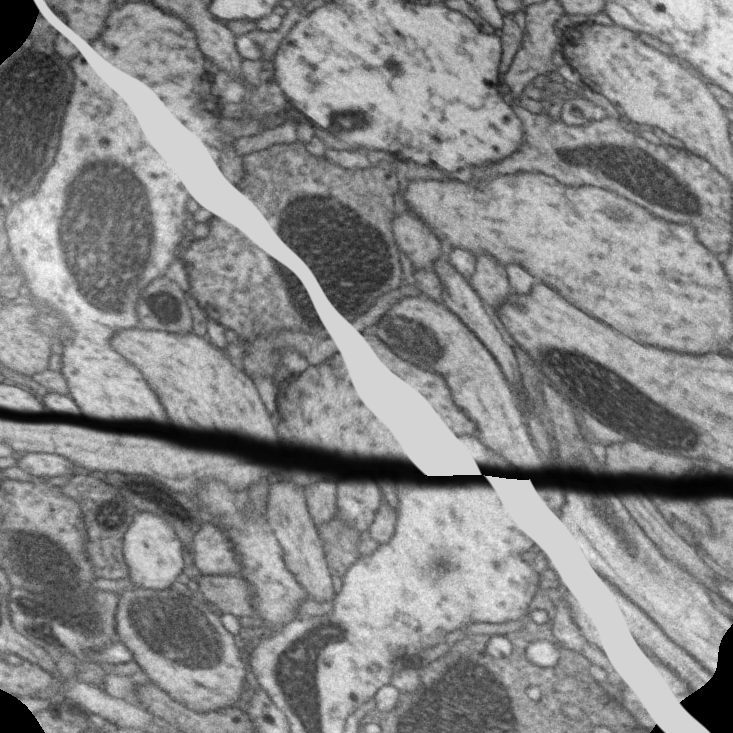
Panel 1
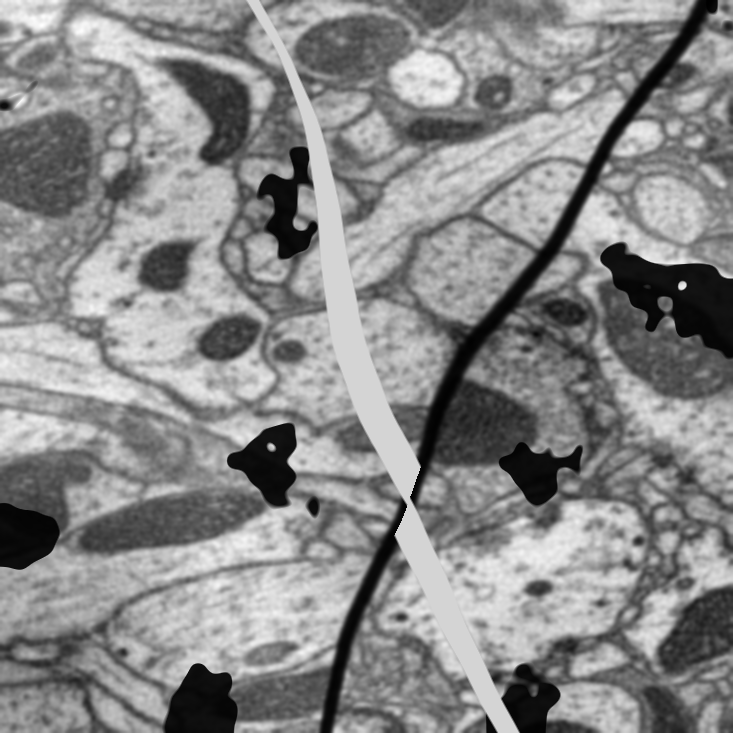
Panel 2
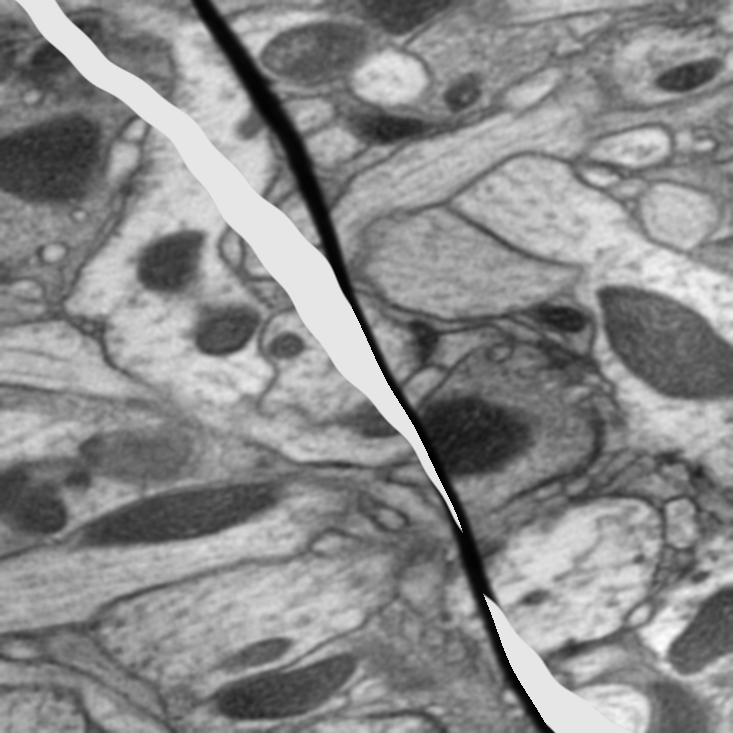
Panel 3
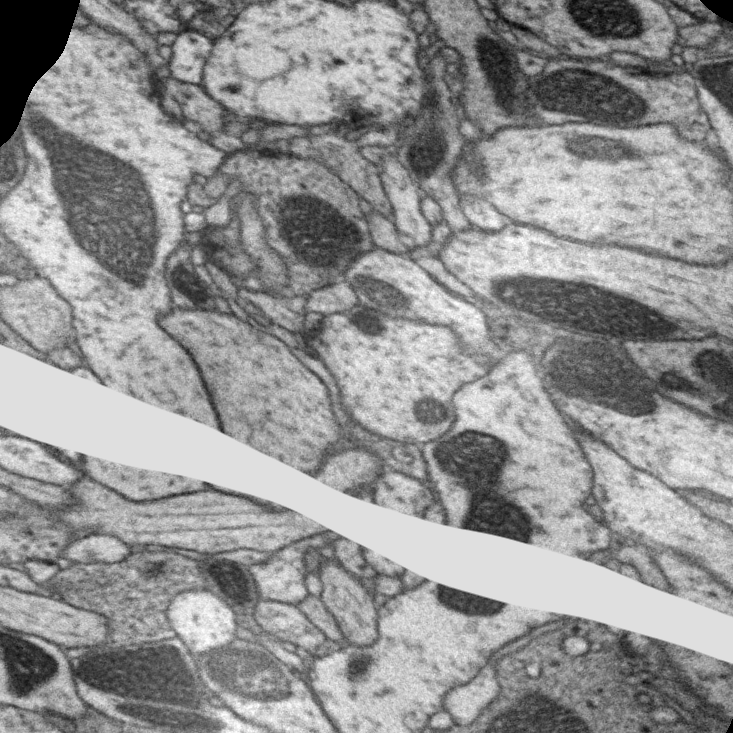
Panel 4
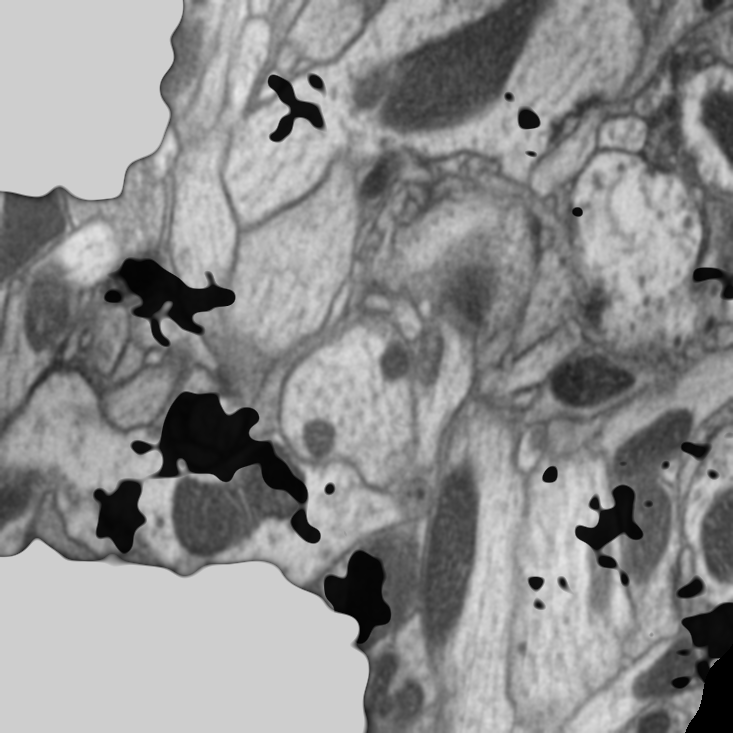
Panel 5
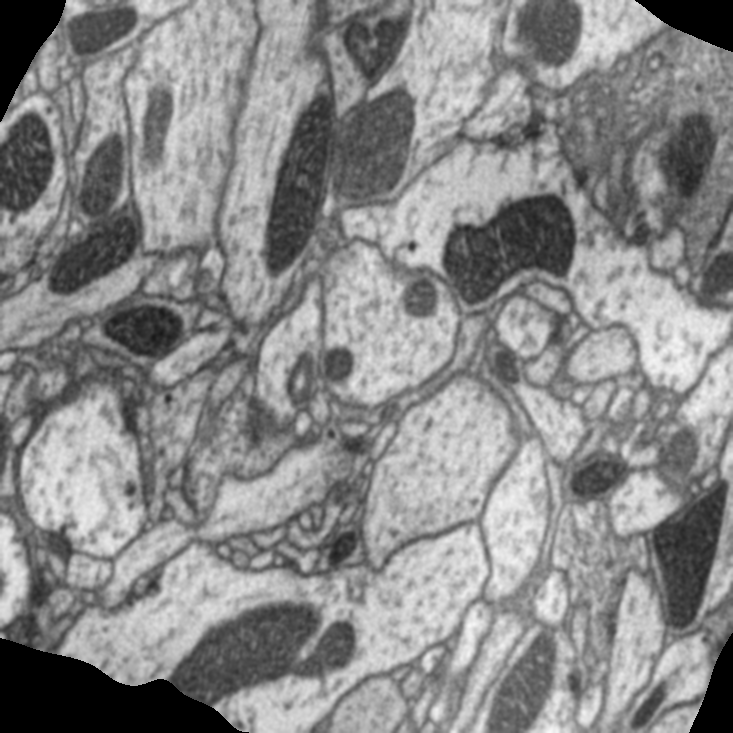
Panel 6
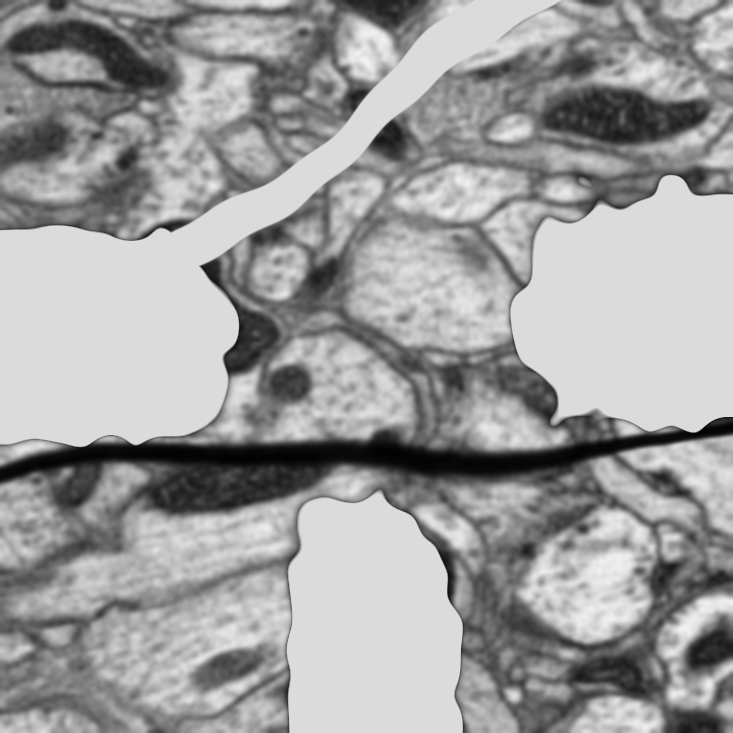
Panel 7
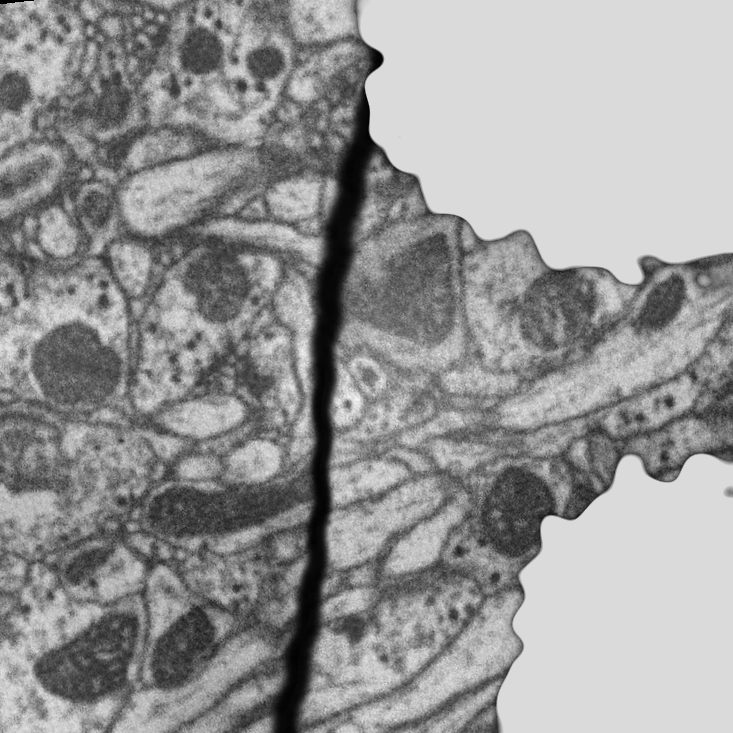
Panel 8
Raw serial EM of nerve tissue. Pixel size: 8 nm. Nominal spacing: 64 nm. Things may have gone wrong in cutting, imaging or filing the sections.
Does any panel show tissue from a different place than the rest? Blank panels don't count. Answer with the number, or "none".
8

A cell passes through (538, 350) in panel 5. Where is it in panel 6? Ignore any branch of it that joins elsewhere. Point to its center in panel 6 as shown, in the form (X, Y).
(189, 357)

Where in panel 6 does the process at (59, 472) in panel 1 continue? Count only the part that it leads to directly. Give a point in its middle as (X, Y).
(550, 603)

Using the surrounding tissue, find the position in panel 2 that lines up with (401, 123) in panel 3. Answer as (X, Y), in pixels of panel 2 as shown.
(434, 123)

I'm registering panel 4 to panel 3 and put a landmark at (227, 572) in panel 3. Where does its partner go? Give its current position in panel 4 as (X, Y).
(583, 239)

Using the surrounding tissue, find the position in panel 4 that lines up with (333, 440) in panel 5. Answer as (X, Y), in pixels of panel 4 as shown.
(438, 398)

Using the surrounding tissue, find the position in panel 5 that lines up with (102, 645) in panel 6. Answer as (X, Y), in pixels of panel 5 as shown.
(602, 63)

